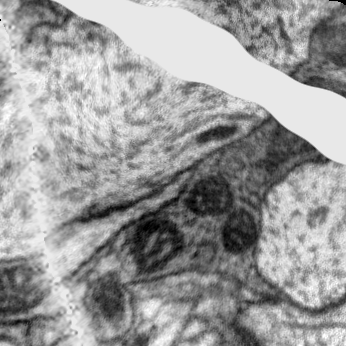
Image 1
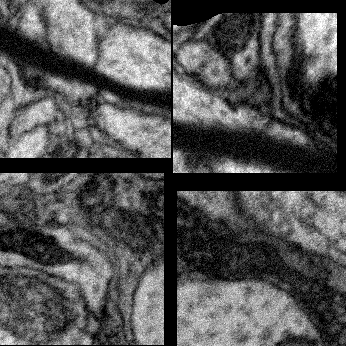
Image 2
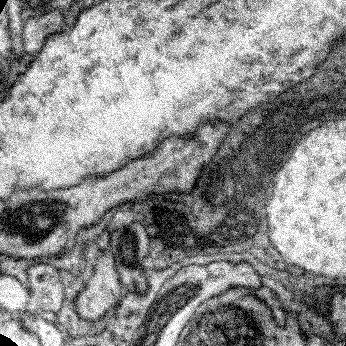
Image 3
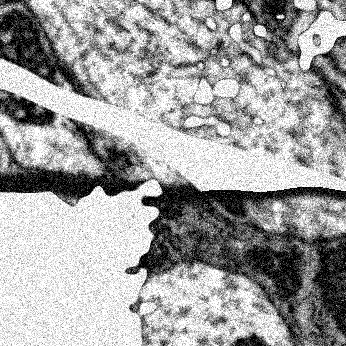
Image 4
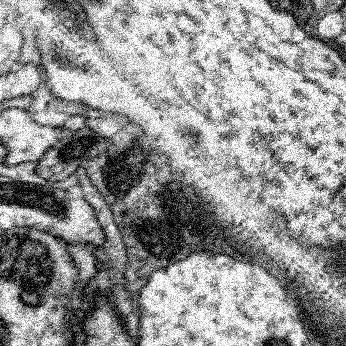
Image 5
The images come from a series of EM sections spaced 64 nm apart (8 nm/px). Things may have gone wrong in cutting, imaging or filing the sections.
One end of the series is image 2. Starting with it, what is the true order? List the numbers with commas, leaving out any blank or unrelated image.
2, 3, 5, 1, 4

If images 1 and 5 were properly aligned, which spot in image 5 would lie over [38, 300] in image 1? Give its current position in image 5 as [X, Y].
[62, 66]

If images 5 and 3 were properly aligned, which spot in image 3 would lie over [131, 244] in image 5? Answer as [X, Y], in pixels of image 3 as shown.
[236, 248]

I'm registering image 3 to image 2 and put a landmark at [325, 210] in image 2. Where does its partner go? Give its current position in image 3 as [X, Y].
[286, 44]

